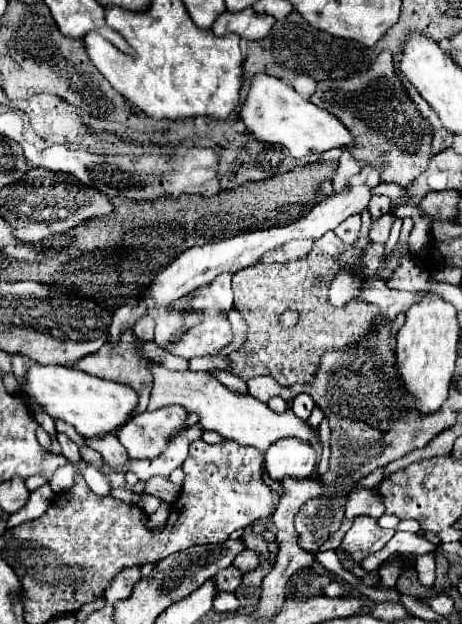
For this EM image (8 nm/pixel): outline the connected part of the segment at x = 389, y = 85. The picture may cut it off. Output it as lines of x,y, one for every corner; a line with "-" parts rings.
381,51
375,63
355,77
341,81
319,81
309,101
335,115
351,131
357,159
371,163
375,155
387,155
387,167
383,171
381,183
397,183
407,189
427,169
431,159
433,131
429,123
415,111
415,105
399,83
393,69
391,51

